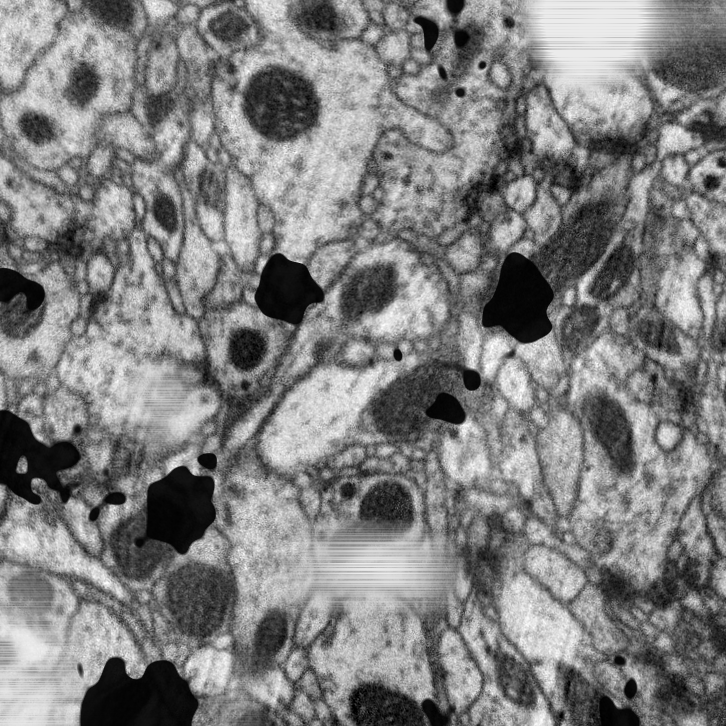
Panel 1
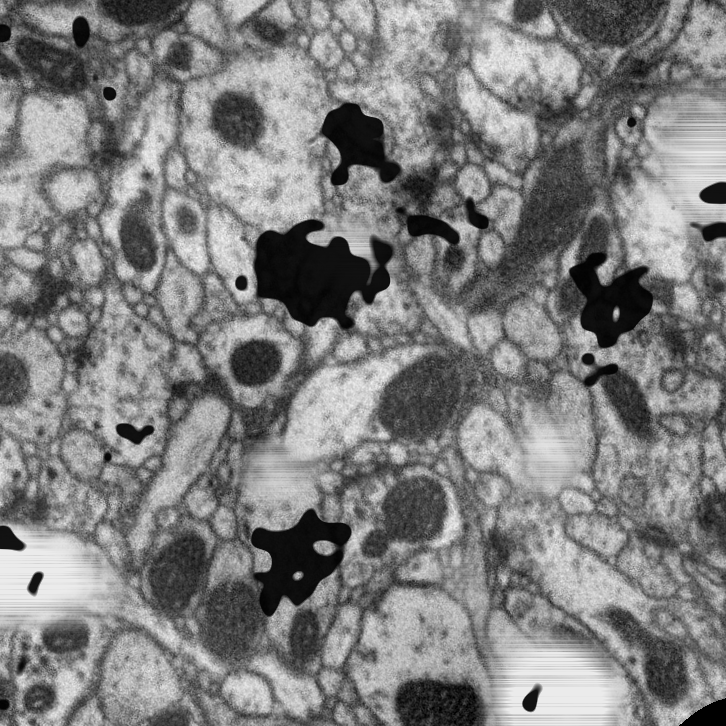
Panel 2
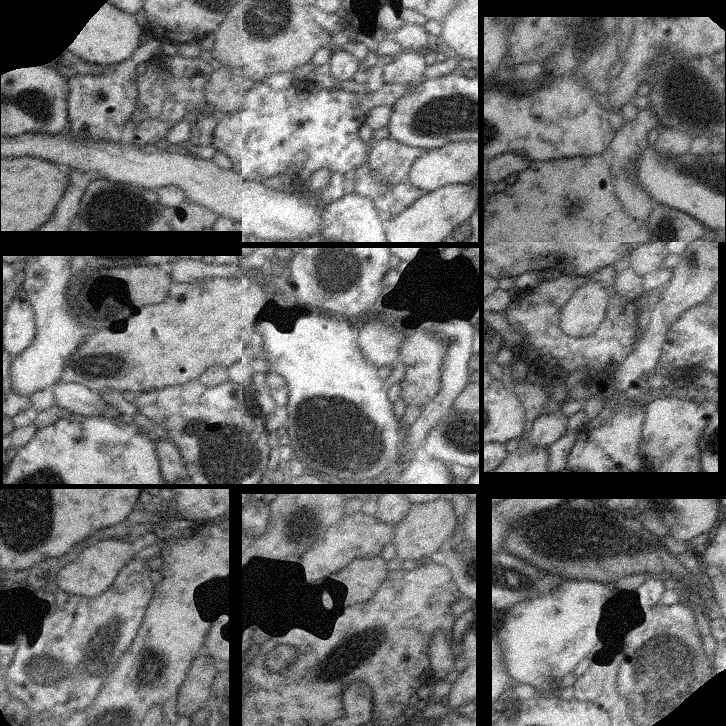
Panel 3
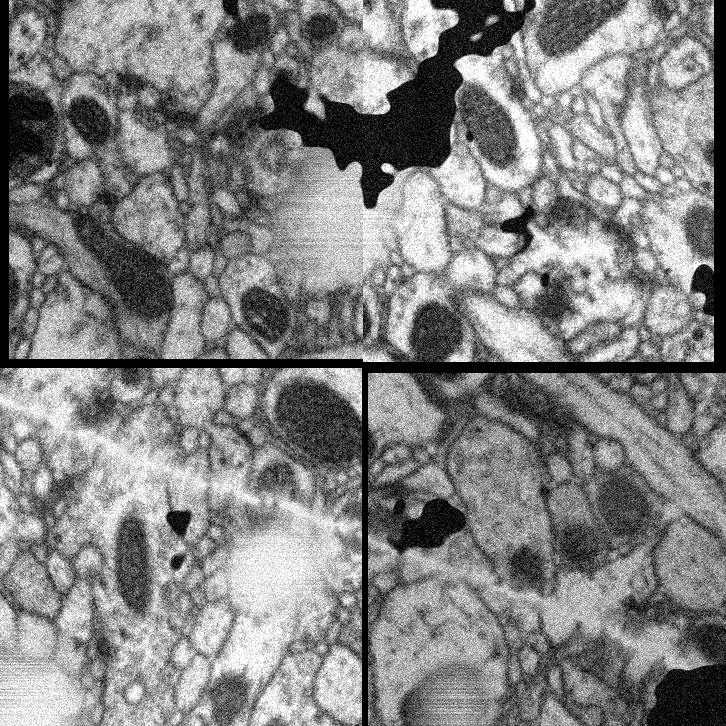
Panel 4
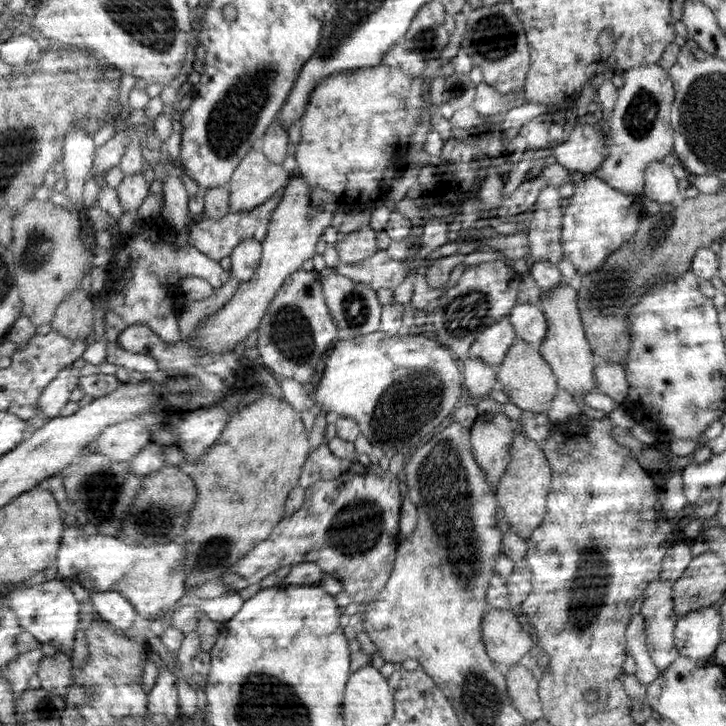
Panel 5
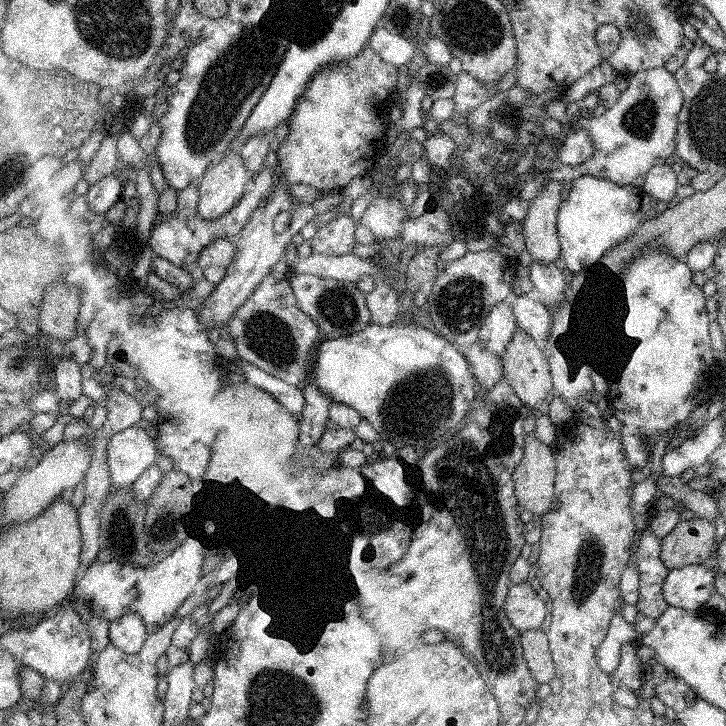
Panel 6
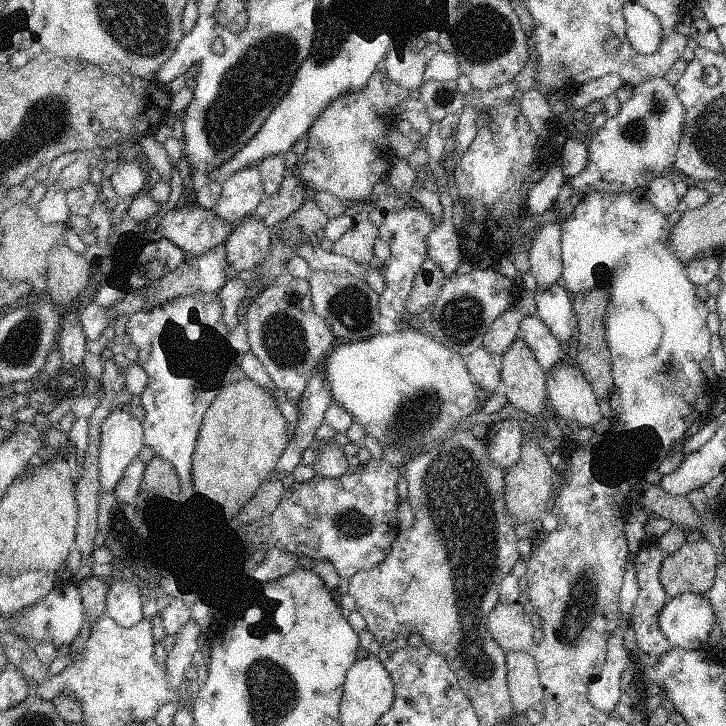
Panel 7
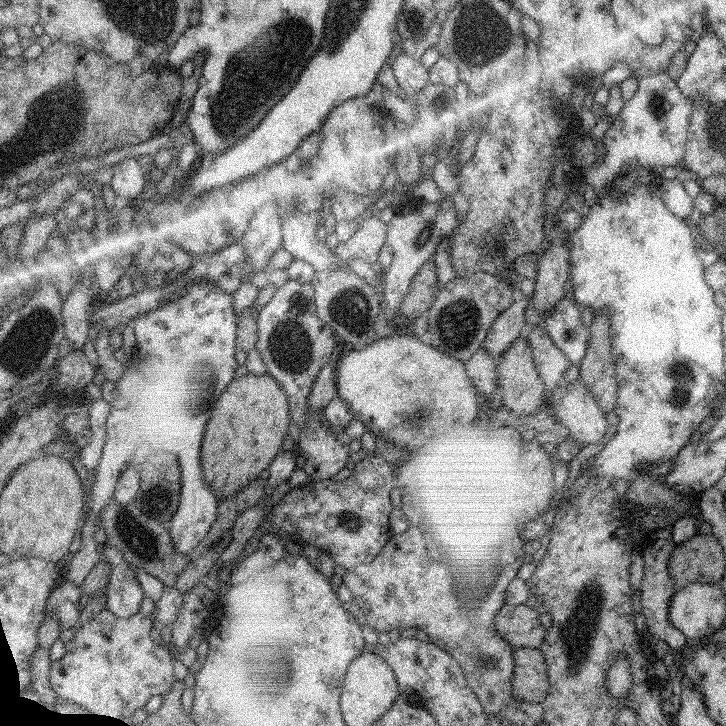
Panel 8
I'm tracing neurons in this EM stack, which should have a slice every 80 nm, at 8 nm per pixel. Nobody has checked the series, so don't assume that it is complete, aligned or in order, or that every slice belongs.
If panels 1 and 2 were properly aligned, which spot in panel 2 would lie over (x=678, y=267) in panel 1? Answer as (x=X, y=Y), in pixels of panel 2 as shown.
(x=661, y=223)

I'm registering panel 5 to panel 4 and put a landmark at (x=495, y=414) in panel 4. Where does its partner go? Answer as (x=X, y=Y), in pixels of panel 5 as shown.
(x=257, y=397)

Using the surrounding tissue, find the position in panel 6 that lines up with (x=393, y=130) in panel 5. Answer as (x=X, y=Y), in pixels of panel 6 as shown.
(x=377, y=113)

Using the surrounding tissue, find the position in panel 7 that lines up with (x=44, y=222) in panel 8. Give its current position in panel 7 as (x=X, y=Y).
(x=48, y=212)

